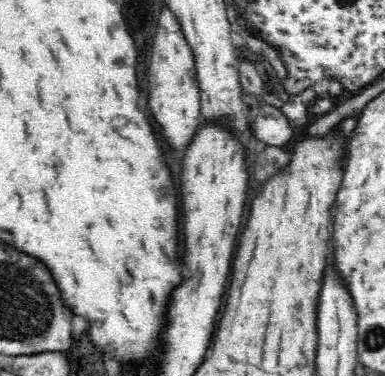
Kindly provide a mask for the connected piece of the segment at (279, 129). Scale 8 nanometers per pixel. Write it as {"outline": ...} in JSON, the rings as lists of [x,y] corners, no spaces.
{"outline":[[[265,104],[260,107],[260,113],[251,126],[257,140],[265,144],[266,147],[286,148],[294,136],[293,126],[282,115],[281,108],[274,108]]]}

